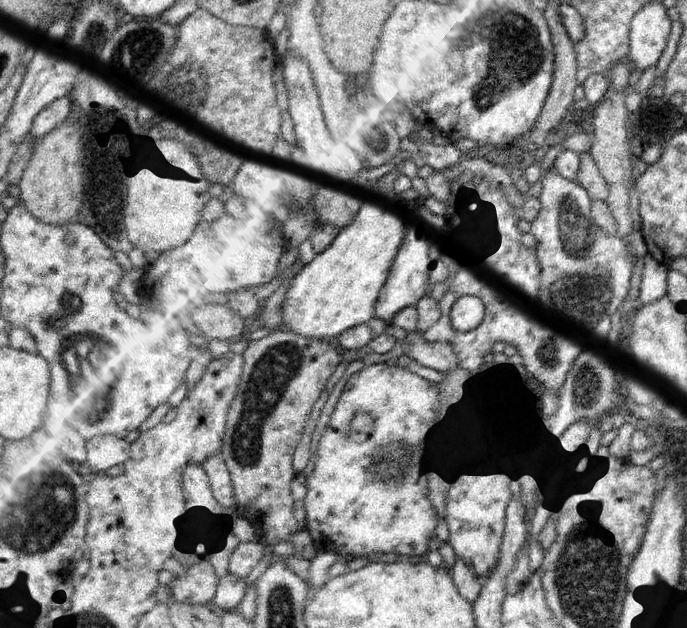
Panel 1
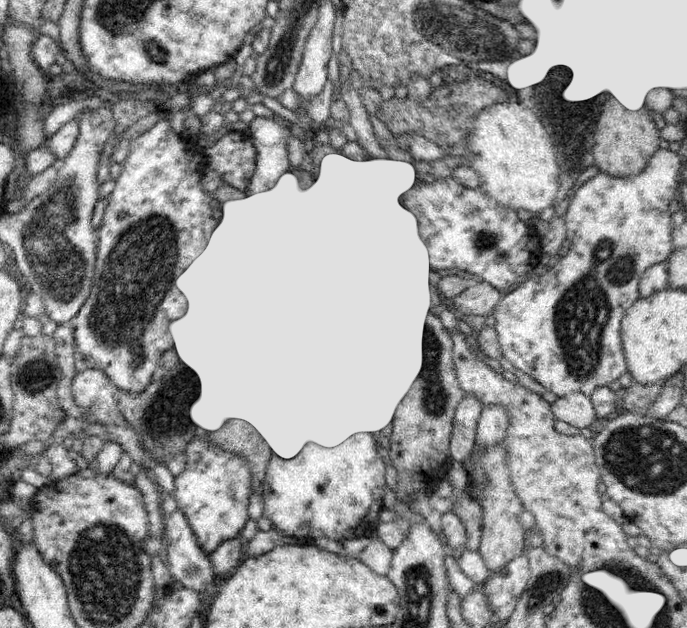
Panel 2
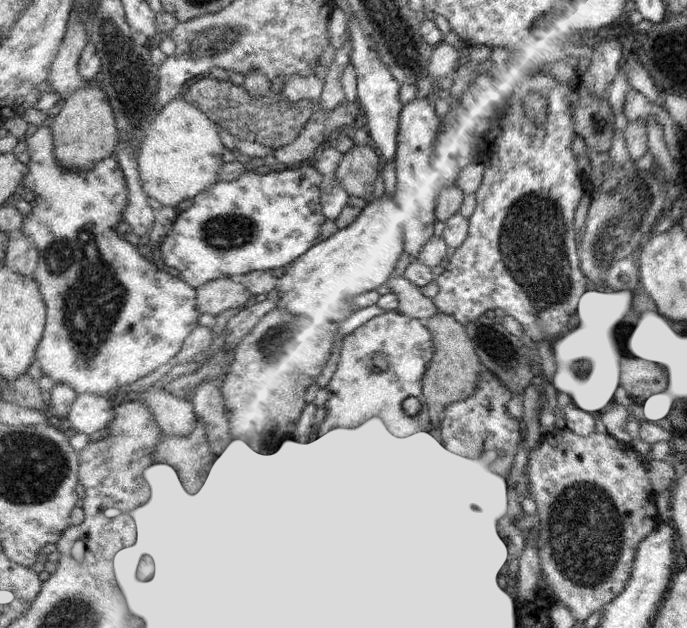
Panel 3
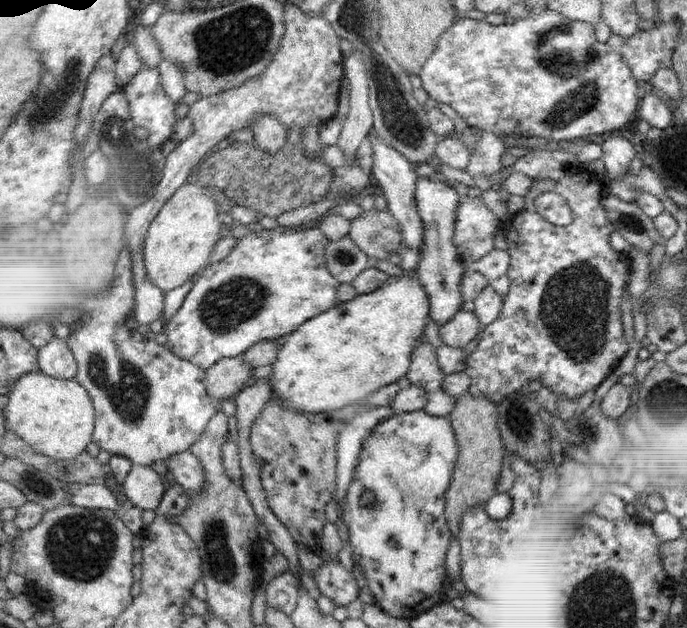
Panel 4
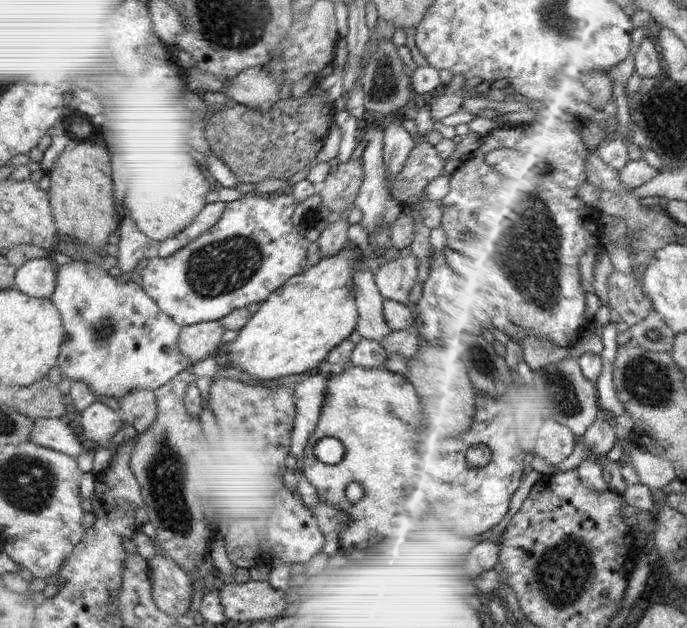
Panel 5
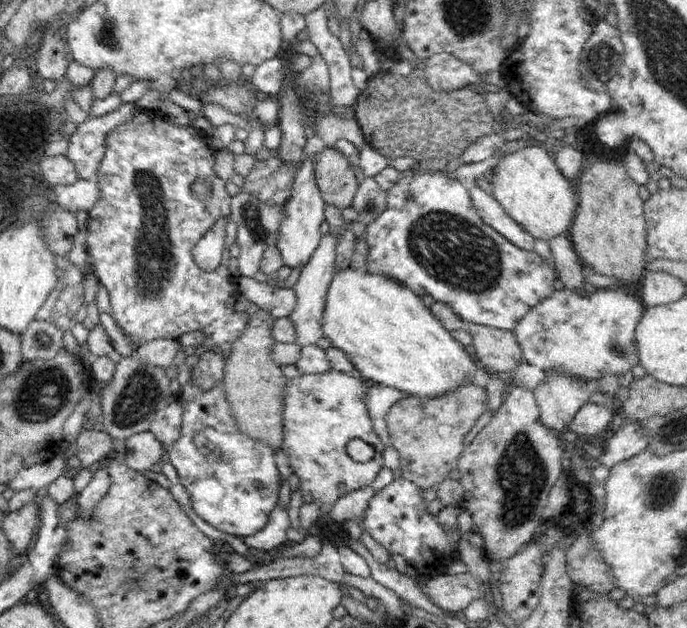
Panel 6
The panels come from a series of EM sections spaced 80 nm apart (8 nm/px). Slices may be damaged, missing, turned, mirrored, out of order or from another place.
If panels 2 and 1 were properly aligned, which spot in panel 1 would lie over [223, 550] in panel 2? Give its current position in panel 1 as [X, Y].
[467, 562]

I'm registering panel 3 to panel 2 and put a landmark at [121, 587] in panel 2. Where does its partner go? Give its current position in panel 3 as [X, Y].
[575, 553]

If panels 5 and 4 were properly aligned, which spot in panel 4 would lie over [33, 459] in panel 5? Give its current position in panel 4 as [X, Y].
[83, 524]

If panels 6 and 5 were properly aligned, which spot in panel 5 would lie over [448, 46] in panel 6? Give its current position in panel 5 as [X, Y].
[255, 57]

